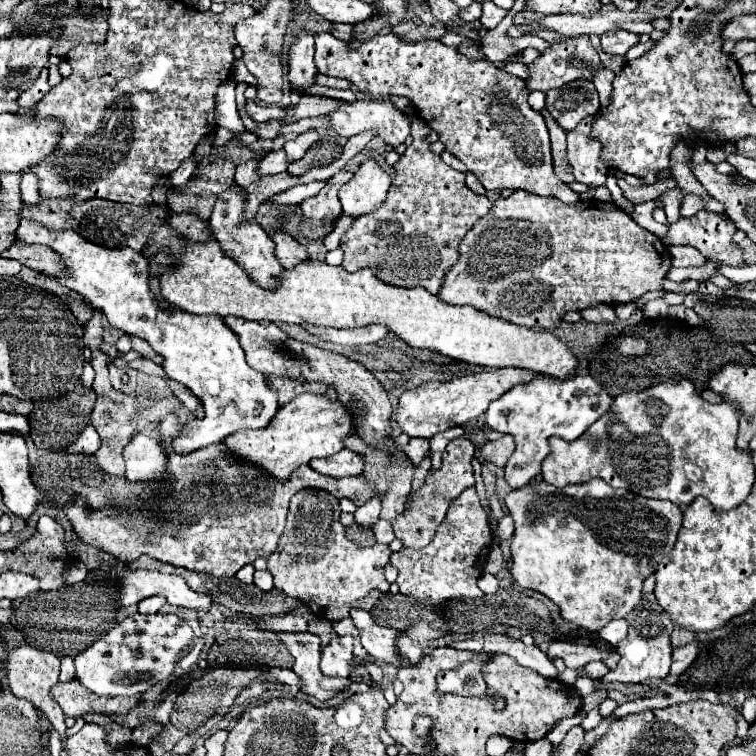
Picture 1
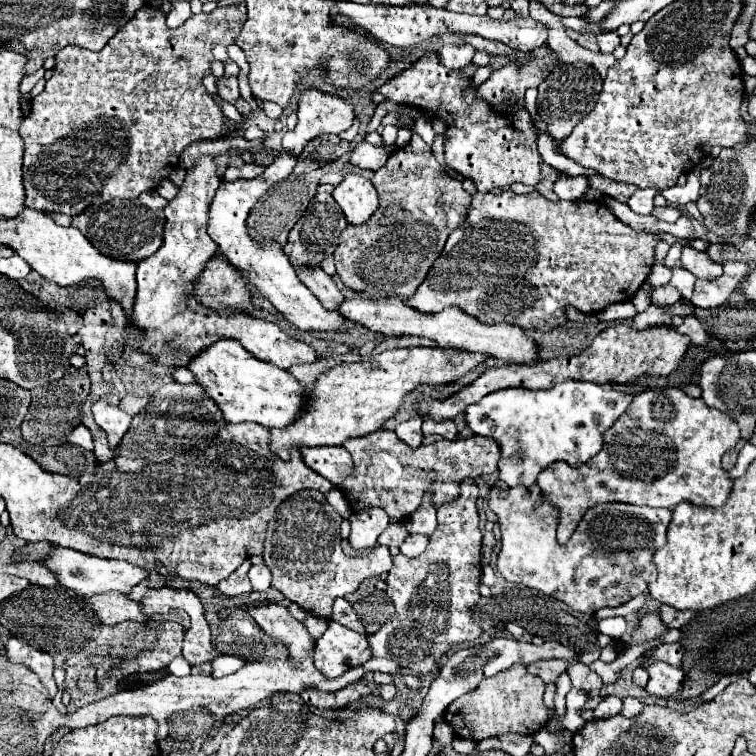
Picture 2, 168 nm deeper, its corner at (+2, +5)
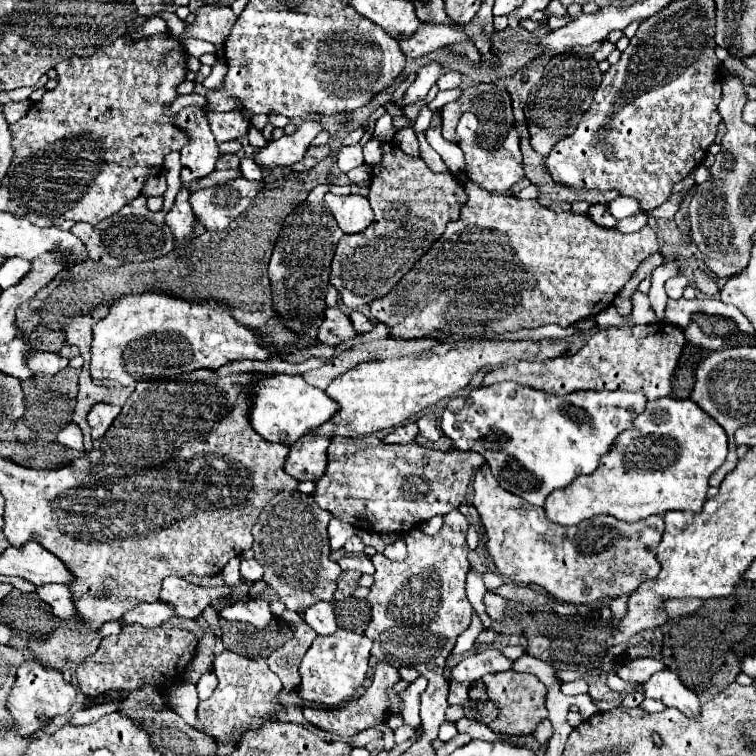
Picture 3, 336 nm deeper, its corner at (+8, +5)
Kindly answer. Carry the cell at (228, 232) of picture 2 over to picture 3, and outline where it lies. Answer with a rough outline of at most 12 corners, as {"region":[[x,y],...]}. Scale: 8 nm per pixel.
{"region":[[239,177],[193,191],[189,205],[207,231],[225,229],[261,183]]}

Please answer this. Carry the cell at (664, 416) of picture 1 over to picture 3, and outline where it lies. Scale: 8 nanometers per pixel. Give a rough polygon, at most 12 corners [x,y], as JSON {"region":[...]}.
{"region":[[691,399],[649,401],[547,517],[699,513],[727,457]]}

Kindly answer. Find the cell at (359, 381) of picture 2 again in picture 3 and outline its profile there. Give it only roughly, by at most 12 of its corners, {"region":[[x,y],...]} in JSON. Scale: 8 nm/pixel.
{"region":[[465,339],[333,379],[323,437],[397,427],[483,367],[565,355],[567,339]]}

